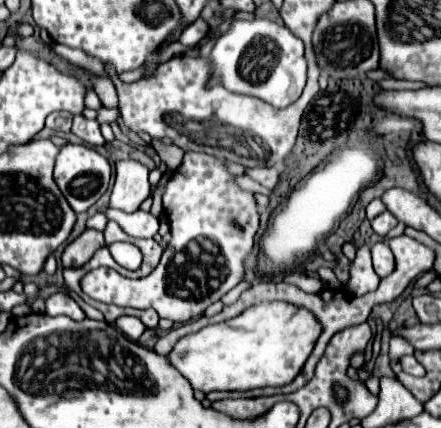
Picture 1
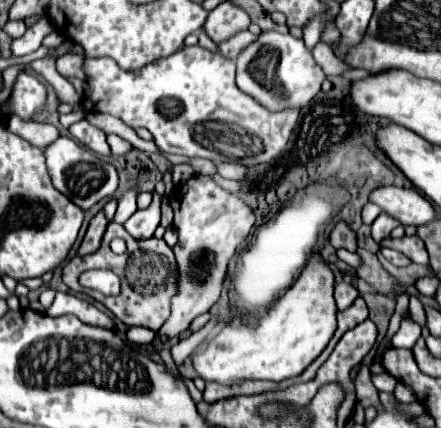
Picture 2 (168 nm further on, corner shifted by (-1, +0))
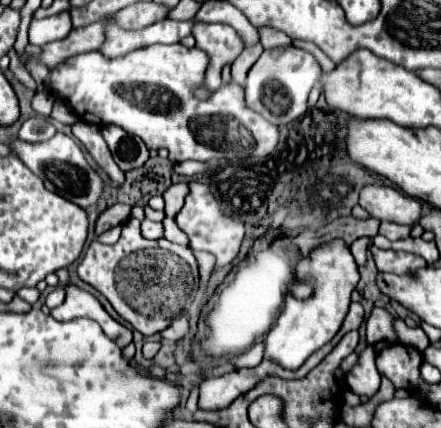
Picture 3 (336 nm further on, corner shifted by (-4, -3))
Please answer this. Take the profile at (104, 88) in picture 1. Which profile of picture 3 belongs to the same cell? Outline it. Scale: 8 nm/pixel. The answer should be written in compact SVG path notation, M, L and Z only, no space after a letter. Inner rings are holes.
M67 11L45 19L33 19L29 25L29 43L47 45L51 41L67 37L69 31L71 31L71 17Z

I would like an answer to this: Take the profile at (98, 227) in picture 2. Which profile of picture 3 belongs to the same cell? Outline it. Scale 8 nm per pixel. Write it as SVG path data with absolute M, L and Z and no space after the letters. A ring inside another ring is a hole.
M113 205L113 207L105 209L95 223L95 237L99 237L101 233L105 233L107 229L111 229L119 223L125 223L129 219L129 209L131 209L129 205Z

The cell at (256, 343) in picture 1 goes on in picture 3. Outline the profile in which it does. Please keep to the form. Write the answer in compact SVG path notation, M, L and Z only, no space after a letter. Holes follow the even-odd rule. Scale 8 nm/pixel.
M331 241L313 249L297 263L297 281L313 285L313 295L307 299L287 295L279 319L265 337L263 359L277 363L283 369L299 369L317 349L333 339L347 315L351 293L359 281L359 269L349 247L341 241Z

